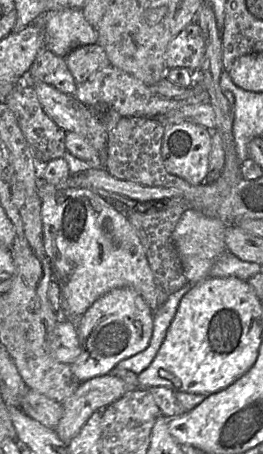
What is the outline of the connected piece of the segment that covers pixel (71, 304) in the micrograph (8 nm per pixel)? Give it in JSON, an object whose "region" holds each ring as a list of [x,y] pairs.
{"region":[[[67,188],[61,191],[51,192],[51,194],[43,195],[41,197],[41,218],[43,225],[44,248],[53,271],[52,282],[56,282],[59,285],[61,291],[61,306],[59,312],[61,320],[65,320],[65,318],[72,320],[80,318],[98,298],[100,298],[102,295],[104,295],[112,289],[121,287],[128,287],[135,290],[152,311],[155,311],[159,307],[154,276],[149,266],[139,236],[134,227],[128,221],[125,213],[122,213],[119,210],[117,210],[108,200],[85,188]]]}

